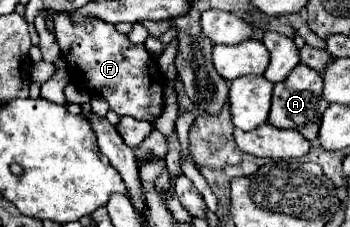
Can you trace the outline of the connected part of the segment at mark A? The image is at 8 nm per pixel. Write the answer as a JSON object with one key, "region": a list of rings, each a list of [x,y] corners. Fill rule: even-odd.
{"region":[[[298,64],[284,82],[274,84],[274,98],[268,122],[276,128],[292,128],[298,130],[306,140],[314,140],[320,128],[320,118],[328,108],[328,102],[322,96],[322,76],[306,64]]]}

